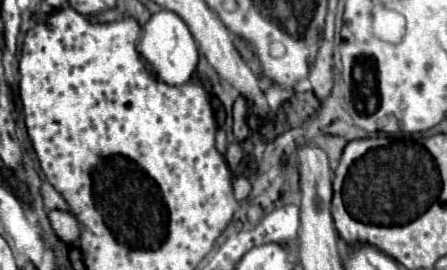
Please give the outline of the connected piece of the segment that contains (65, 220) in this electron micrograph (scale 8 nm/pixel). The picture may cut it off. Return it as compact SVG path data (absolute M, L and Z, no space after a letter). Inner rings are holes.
M50 210L48 212L48 220L56 232L56 236L64 242L64 244L74 244L80 236L80 222L70 214L70 212L62 212L62 210Z

